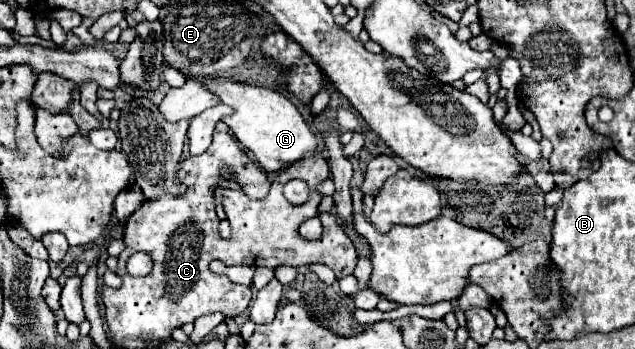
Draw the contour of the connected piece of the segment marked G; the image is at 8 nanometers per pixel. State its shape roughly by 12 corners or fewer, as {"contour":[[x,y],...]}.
{"contour":[[213,80],[225,124],[265,172],[317,154],[287,96]]}

